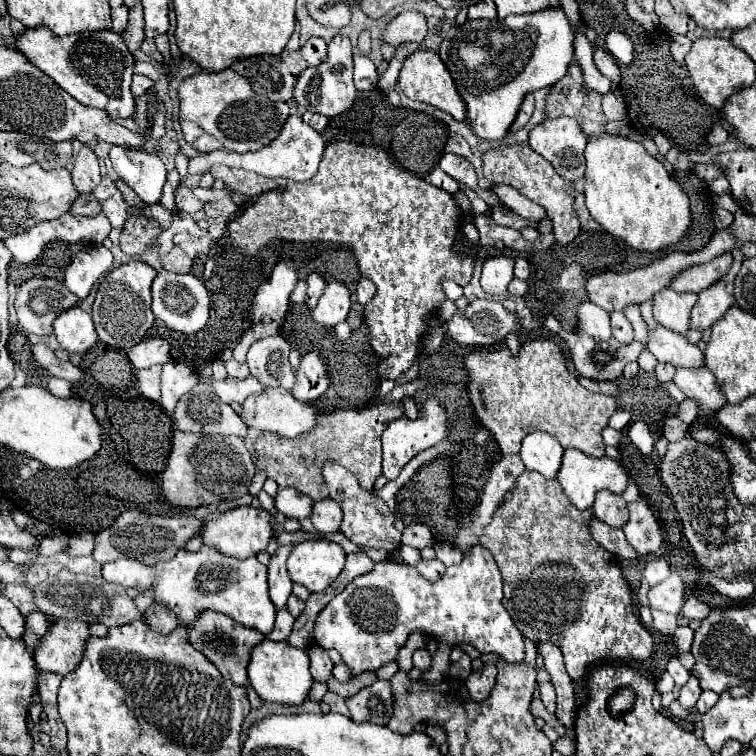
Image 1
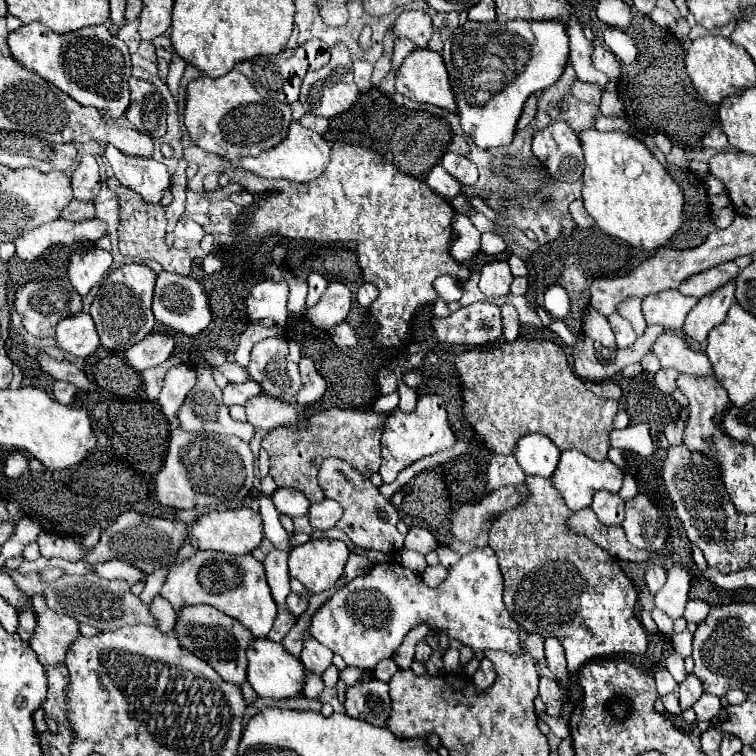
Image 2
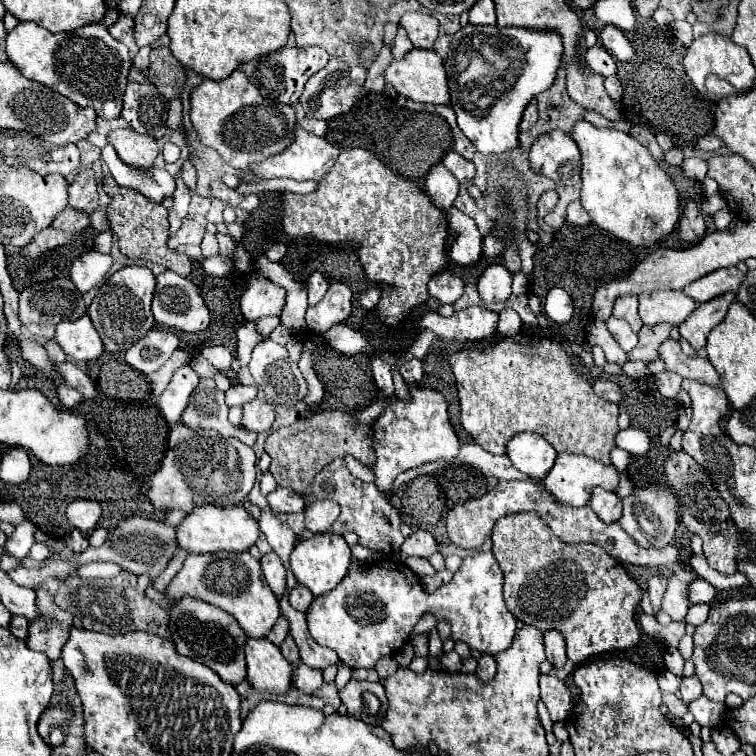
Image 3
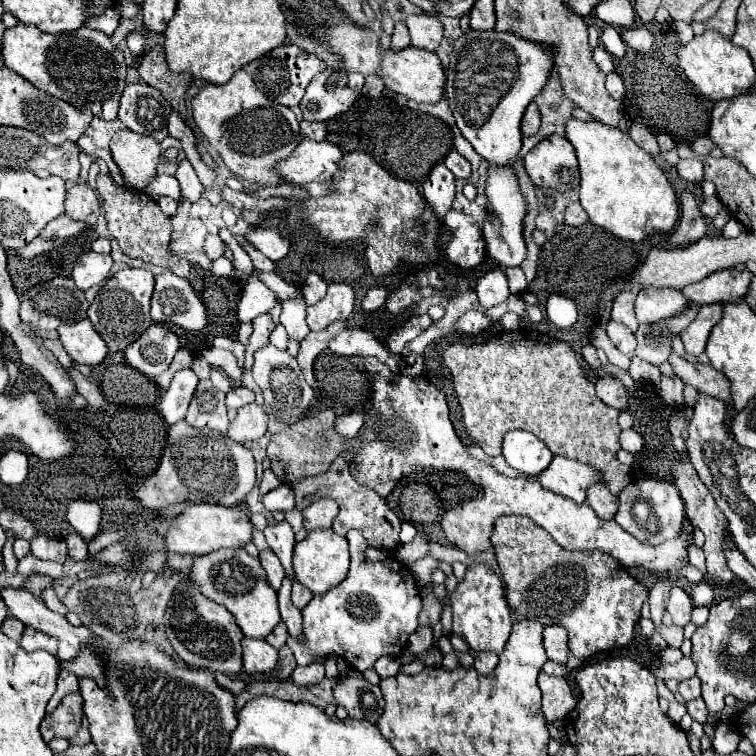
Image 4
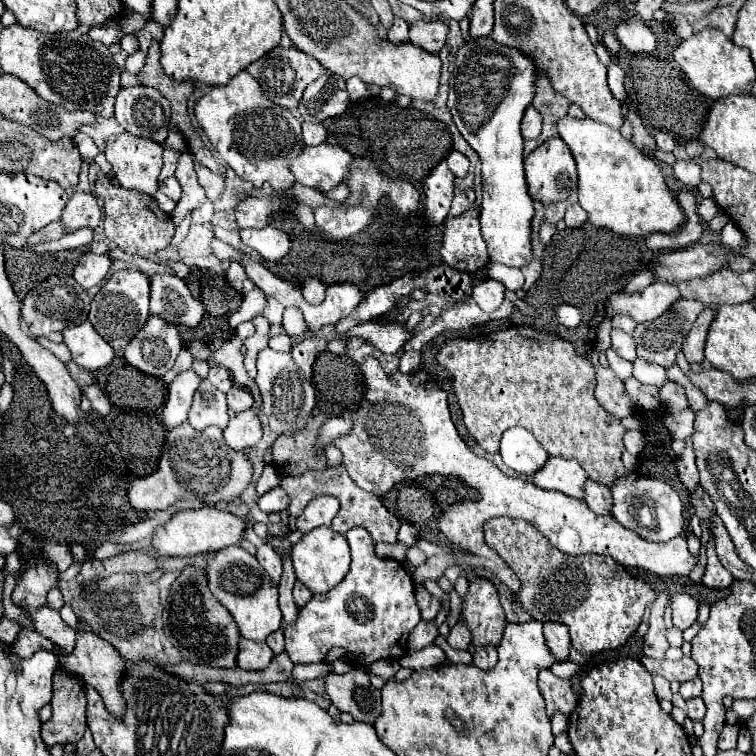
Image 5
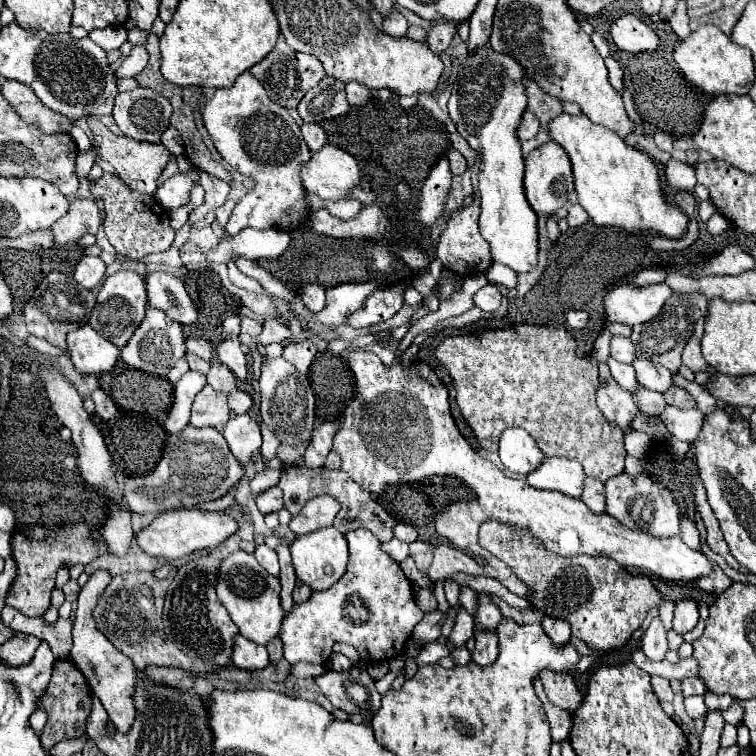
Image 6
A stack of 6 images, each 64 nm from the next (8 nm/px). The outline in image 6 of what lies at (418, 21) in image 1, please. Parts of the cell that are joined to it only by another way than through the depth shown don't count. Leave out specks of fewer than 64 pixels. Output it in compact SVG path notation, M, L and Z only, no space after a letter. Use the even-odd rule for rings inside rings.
M440 22L432 30L426 32L426 44L436 54L444 52L450 46L456 32L458 32L458 28L456 28L454 22Z

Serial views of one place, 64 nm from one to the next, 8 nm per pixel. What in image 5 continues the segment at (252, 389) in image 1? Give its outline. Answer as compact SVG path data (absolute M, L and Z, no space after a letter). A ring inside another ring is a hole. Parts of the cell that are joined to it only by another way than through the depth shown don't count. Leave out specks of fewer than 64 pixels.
M234 386L234 388L228 392L228 408L230 408L232 412L244 412L244 410L248 410L252 404L254 404L254 398L252 398L250 392L246 392L246 390L238 388L238 386Z

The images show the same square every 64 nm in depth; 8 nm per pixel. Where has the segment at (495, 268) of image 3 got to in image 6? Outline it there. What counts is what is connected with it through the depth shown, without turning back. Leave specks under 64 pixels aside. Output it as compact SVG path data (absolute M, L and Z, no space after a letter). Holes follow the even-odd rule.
M486 284L484 288L480 288L480 290L474 294L474 304L476 304L478 308L482 308L484 312L494 312L494 310L498 310L500 300L502 300L502 294L500 294L498 288L492 286L492 284Z

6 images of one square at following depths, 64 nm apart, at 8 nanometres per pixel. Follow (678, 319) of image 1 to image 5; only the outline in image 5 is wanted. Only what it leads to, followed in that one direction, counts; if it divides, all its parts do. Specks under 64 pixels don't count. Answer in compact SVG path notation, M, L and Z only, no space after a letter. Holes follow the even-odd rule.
M654 282L642 292L610 294L606 302L606 314L608 318L630 316L634 322L648 322L648 320L656 320L678 298L680 298L680 292L674 284Z

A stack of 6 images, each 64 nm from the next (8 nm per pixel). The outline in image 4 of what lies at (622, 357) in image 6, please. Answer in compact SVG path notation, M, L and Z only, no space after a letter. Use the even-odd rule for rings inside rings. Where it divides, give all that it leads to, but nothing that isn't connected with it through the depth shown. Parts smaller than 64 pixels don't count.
M610 320L606 332L608 332L608 338L612 340L612 344L614 344L622 354L626 354L628 358L634 356L636 338L634 338L634 334L632 334L624 324L618 324L618 322Z

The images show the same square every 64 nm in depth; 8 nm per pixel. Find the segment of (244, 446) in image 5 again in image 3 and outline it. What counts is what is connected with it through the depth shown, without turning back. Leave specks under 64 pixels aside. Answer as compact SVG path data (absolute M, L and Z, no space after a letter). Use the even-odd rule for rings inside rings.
M252 400L248 404L244 404L244 412L242 412L242 430L248 432L266 432L270 430L274 422L274 406L264 402L264 400Z

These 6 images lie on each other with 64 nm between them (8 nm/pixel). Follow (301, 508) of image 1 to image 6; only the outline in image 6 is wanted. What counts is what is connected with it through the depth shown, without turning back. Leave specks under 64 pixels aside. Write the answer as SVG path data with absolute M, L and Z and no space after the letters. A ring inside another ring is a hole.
M278 486L268 488L266 492L256 496L256 506L262 514L270 514L270 512L278 512L284 504L282 504L282 490Z

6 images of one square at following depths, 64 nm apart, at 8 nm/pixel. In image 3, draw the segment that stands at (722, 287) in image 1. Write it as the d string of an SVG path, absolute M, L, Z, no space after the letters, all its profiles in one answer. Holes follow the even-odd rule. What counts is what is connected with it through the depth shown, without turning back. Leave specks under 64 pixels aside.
M734 294L718 296L718 300L710 300L706 304L700 304L688 318L686 322L680 324L680 336L696 350L700 352L706 346L708 332L720 324L726 316L726 310L730 302L734 300Z

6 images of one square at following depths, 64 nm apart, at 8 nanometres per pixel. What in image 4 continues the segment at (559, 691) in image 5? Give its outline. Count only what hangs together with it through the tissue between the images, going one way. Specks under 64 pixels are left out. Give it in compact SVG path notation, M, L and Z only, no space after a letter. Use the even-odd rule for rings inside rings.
M540 672L538 684L542 690L542 710L548 722L562 720L568 716L570 710L574 710L576 698L572 696L566 678L556 678Z

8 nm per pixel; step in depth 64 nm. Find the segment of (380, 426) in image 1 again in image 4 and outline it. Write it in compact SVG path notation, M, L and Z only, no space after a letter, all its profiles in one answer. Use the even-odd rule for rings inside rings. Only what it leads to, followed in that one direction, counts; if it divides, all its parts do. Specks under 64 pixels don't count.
M324 410L316 416L302 418L300 422L292 424L272 436L272 440L268 444L268 458L272 460L272 472L284 484L292 484L304 476L314 476L314 474L326 472L326 468L330 468L332 460L354 442L354 440L342 438L340 434L334 432L334 428L332 428L334 418L336 418L334 410Z

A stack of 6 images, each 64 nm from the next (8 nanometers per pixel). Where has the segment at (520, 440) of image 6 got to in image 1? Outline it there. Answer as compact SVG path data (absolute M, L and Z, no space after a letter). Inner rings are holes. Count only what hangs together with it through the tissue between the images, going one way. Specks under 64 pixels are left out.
M532 432L522 440L520 458L526 470L536 470L544 478L556 478L564 448L546 432Z

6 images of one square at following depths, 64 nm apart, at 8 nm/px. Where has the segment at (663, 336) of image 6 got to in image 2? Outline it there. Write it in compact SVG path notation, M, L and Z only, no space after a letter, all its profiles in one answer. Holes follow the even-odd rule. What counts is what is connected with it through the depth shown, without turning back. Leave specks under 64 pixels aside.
M647 325L646 332L636 340L636 344L632 348L618 350L618 356L614 356L614 360L612 360L614 372L620 372L626 364L640 362L648 352L652 352L652 346L654 346L656 338L664 332L666 332L666 328L662 328L660 325Z

